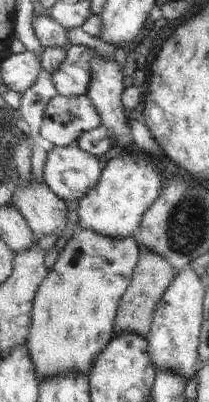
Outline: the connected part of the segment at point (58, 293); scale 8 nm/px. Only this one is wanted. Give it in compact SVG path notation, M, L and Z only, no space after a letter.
M77 228L64 245L53 268L49 270L48 278L38 290L33 305L31 334L26 342L30 348L30 356L40 372L40 379L68 372L90 376L96 360L102 356L104 348L107 348L114 336L120 302L124 294L127 294L139 266L141 248L135 237L120 240L102 236L94 230Z

